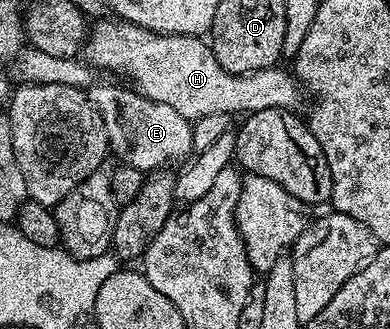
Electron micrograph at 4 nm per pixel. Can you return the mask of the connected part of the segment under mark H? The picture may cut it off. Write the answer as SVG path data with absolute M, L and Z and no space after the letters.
M109 17L97 20L89 28L84 44L84 59L95 69L107 67L118 75L123 75L146 99L160 101L160 105L169 105L184 118L191 121L204 117L208 113L224 113L231 117L242 117L260 109L278 107L282 111L297 108L300 84L289 70L281 71L281 66L265 67L259 71L249 71L246 75L233 75L216 61L214 51L205 38L197 35L161 35L155 31L130 23L127 19Z

